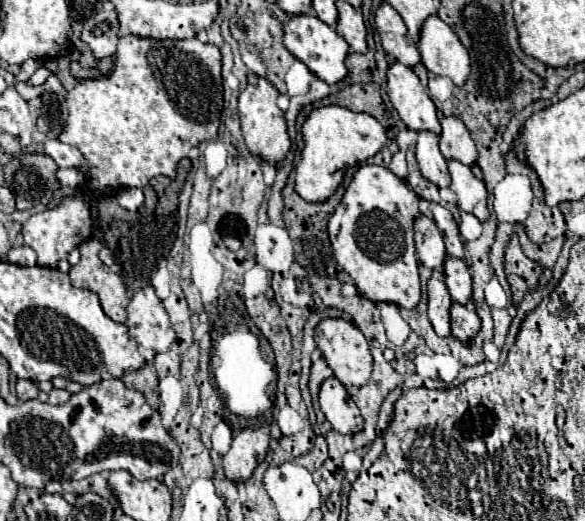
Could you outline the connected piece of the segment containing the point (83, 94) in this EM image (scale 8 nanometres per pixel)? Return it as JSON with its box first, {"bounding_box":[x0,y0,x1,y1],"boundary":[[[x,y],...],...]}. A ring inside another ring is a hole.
{"bounding_box":[24,37,222,267],"boundary":[[[120,37],[114,69],[110,77],[84,79],[68,95],[68,121],[60,133],[60,141],[76,147],[84,155],[86,171],[80,171],[86,179],[84,185],[70,197],[64,197],[54,209],[34,213],[24,225],[24,243],[38,255],[38,265],[56,267],[60,259],[92,239],[96,233],[94,219],[90,213],[92,201],[100,197],[116,195],[126,187],[146,187],[152,177],[176,175],[176,165],[188,155],[200,141],[212,141],[218,137],[218,123],[222,111],[222,77],[220,77],[220,51],[214,45],[200,43],[196,37],[186,41],[154,41],[140,37]]]}

